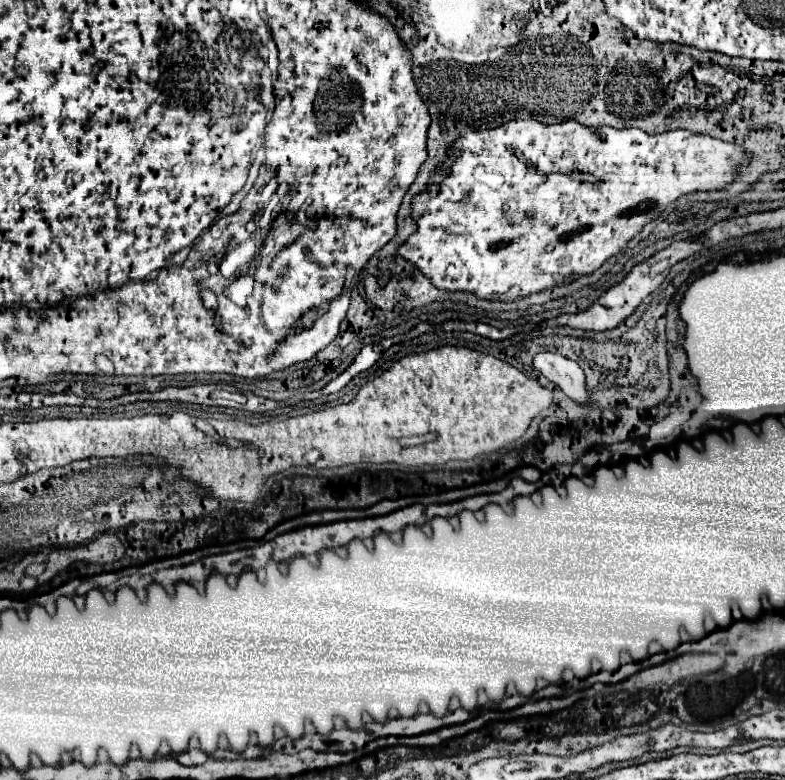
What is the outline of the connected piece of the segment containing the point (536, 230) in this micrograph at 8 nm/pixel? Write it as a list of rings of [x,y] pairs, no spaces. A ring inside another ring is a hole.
[[[534,119],[526,121],[510,121],[502,127],[496,129],[484,129],[476,133],[464,133],[456,143],[454,143],[458,157],[452,163],[448,175],[444,177],[440,191],[436,197],[432,197],[424,213],[416,213],[414,221],[418,225],[418,231],[410,235],[410,239],[398,249],[398,255],[412,261],[438,289],[448,289],[448,291],[470,291],[482,299],[502,299],[506,293],[512,289],[520,291],[520,297],[526,297],[534,291],[542,289],[552,289],[556,285],[570,283],[572,279],[596,271],[608,257],[616,255],[626,247],[626,243],[654,217],[658,217],[672,201],[678,197],[692,193],[692,191],[712,191],[712,189],[724,189],[726,183],[736,179],[738,167],[748,161],[746,153],[742,147],[714,139],[710,135],[694,135],[684,129],[676,131],[666,131],[660,135],[648,135],[642,129],[612,129],[612,127],[602,127],[592,129],[578,125],[576,121],[564,121],[560,125],[544,125]]]

